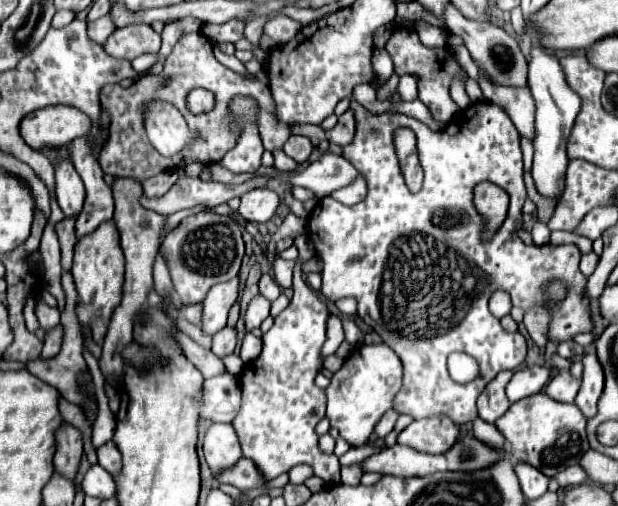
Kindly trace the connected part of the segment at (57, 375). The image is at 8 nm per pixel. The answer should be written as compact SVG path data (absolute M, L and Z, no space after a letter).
M62 273L62 287L66 291L66 309L62 313L62 327L64 327L64 341L62 341L62 349L60 355L56 355L54 359L36 359L26 363L26 369L36 375L38 379L42 379L44 383L56 387L60 391L62 397L66 397L70 403L76 403L80 407L84 407L84 411L92 417L98 411L98 401L96 401L96 393L94 387L90 383L82 383L80 377L88 375L88 365L82 357L82 337L80 337L80 323L74 315L74 299L76 299L76 291L74 291L74 281L70 273Z

